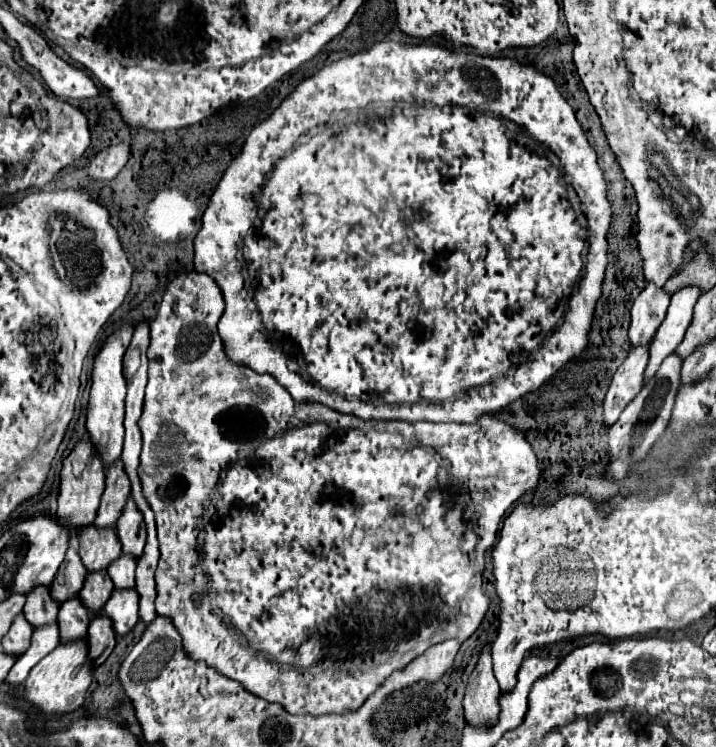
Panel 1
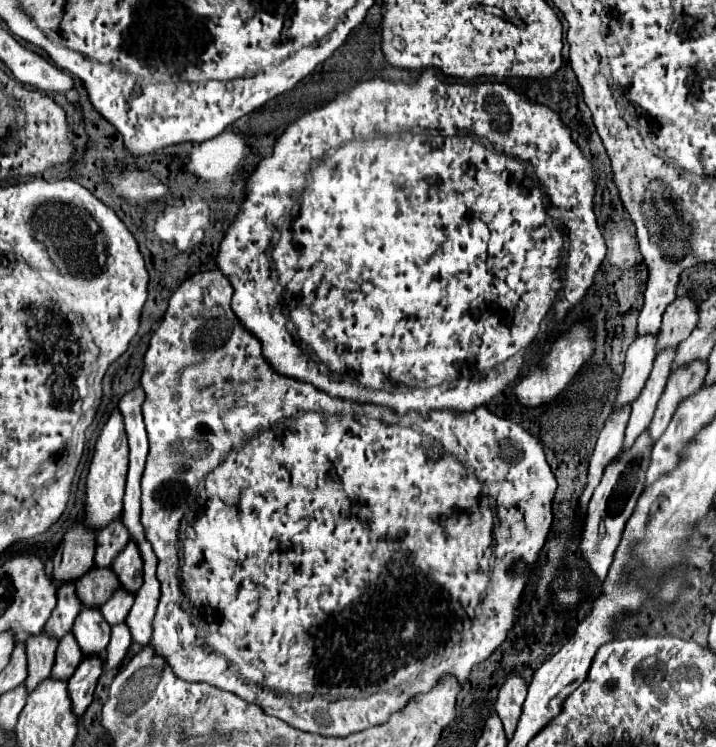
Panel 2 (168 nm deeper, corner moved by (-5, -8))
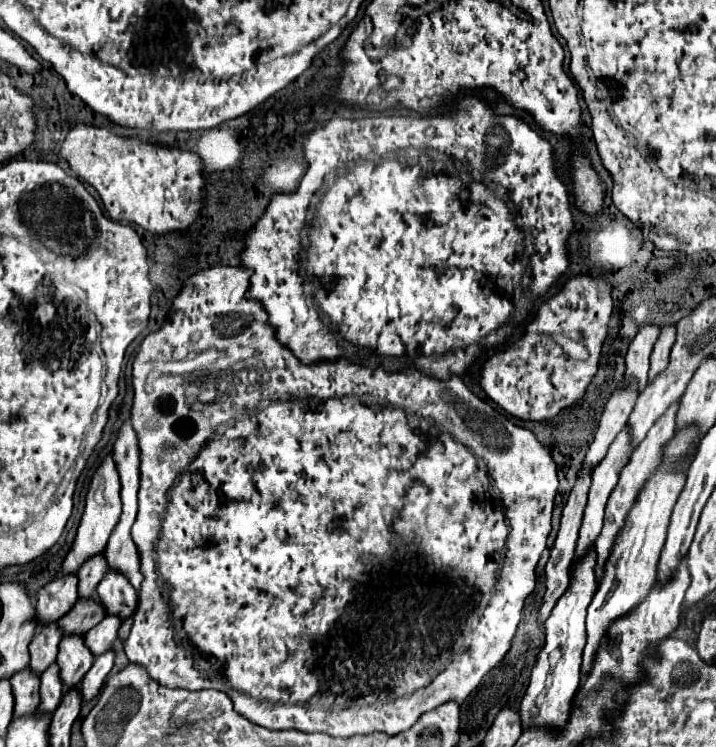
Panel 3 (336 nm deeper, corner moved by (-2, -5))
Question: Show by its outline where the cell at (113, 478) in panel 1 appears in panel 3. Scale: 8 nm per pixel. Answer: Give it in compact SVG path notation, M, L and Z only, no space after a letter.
M97 554L95 560L83 564L77 570L77 580L79 580L77 592L79 592L79 598L93 598L95 596L95 588L97 588L97 584L101 582L101 578L105 574L107 574L107 564L103 562L103 554Z

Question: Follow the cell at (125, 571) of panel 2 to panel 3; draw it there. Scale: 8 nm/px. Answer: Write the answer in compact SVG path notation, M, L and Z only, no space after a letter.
M109 570L99 582L97 600L105 608L105 614L119 616L121 620L131 618L137 608L135 588L123 578L123 574L115 574L113 570Z

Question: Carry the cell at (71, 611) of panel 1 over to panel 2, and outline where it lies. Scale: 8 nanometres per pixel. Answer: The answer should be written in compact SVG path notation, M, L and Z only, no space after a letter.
M66 633L62 639L60 639L60 645L58 645L58 651L56 651L56 663L54 663L54 669L52 669L52 675L54 677L72 677L76 667L80 665L82 661L82 649L78 647L78 641L74 639L74 633Z

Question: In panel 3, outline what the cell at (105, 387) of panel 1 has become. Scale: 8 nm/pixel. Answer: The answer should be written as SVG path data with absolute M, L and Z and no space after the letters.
M107 456L91 480L91 488L87 492L85 512L81 518L81 526L77 530L77 536L75 536L75 542L73 542L69 554L63 560L63 570L61 570L63 574L75 574L83 562L87 562L89 558L93 558L105 550L107 540L119 522L119 514L121 514L119 474L115 474L115 462L111 462L111 456Z

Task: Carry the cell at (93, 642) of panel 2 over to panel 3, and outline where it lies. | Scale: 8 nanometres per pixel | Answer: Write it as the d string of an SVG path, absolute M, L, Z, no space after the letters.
M63 638L59 644L57 666L59 678L63 684L63 692L69 692L79 686L83 676L93 664L93 654L87 654L83 646L83 638Z

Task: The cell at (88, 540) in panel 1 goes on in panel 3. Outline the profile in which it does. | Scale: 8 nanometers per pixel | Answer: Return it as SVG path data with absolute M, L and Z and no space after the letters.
M77 600L73 610L65 614L57 624L63 630L63 636L85 636L93 626L105 618L103 606L91 600Z

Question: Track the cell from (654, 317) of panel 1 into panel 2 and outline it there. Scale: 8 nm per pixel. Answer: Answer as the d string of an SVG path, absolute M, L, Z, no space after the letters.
M660 331L644 333L644 335L638 335L634 339L634 343L630 345L630 349L626 353L626 369L618 383L618 397L614 401L614 407L632 403L638 397L638 393L642 391L642 385L646 383L646 379L652 371L658 339L660 339Z

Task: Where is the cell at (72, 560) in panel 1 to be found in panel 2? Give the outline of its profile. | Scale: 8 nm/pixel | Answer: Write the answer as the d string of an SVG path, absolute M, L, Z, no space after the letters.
M66 581L62 587L58 587L58 605L50 615L50 621L46 621L44 631L58 639L64 637L72 629L80 609L82 609L82 601L76 595L76 585L72 581Z

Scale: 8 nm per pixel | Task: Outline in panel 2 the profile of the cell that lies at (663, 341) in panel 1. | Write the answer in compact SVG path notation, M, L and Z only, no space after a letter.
M670 347L670 349L664 349L658 353L658 357L654 361L654 369L652 369L644 389L640 391L638 399L632 403L632 413L630 413L630 421L626 427L624 449L626 449L626 445L632 445L634 437L638 437L638 433L642 433L642 429L646 429L650 425L656 403L662 397L662 389L666 387L666 379L670 375L670 367L672 367L676 351L678 351L678 347Z

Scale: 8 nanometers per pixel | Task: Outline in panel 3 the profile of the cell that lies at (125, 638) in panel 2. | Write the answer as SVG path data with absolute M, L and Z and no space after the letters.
M113 652L103 654L103 658L95 658L91 670L85 674L85 678L81 682L81 688L79 688L79 694L81 694L83 702L89 702L89 700L93 700L99 694L107 674L113 668L113 658L115 658Z

